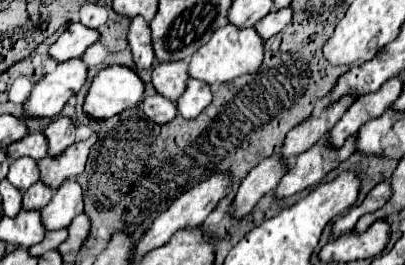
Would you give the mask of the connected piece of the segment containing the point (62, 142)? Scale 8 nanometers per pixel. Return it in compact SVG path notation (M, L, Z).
M57 118L45 128L43 134L49 146L47 156L57 156L75 142L75 124L69 118Z

